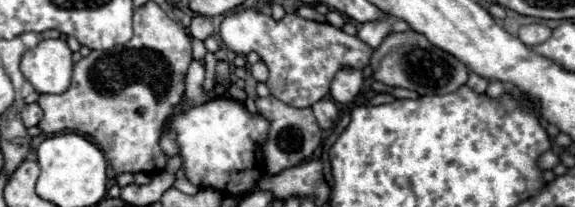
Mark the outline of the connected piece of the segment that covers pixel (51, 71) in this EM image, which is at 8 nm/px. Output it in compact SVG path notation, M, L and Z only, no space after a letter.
M63 38L43 40L21 60L23 76L41 94L63 94L71 82L73 52Z

